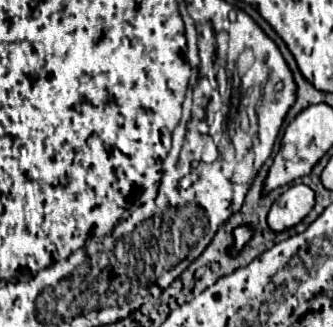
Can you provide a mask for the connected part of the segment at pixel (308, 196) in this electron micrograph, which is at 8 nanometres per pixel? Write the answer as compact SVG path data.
M304 183L292 185L280 195L280 199L268 211L268 227L272 231L284 231L298 225L314 207L314 191Z

